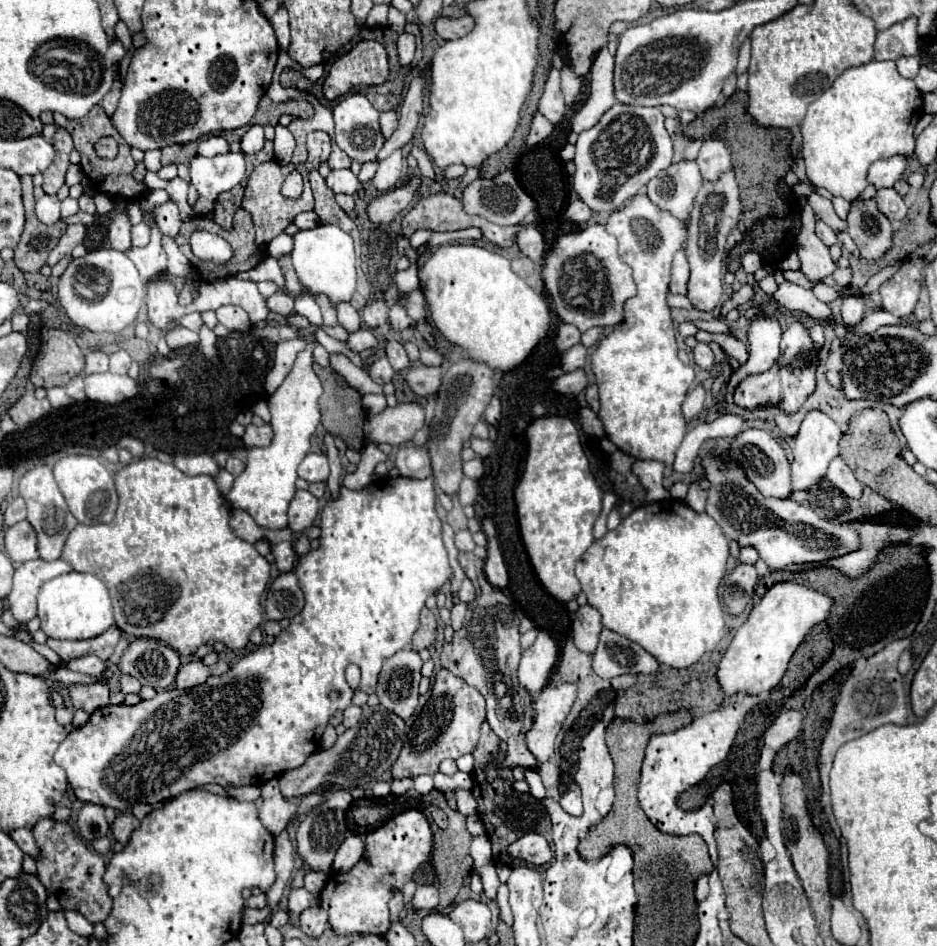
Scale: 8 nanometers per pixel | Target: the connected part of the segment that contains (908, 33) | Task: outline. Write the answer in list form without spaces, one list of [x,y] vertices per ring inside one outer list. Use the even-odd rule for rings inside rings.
[[[914,17],[902,21],[900,25],[892,25],[890,29],[876,35],[874,59],[896,61],[902,55],[918,55],[918,33]]]

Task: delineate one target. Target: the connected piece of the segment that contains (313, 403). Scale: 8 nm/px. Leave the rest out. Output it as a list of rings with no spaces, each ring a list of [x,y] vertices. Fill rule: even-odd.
[[[310,325],[308,329],[302,329],[302,335],[308,341],[308,347],[298,353],[298,359],[294,363],[292,373],[284,379],[284,383],[276,389],[274,395],[268,399],[268,407],[272,413],[272,429],[274,439],[268,447],[252,447],[248,449],[246,469],[242,475],[236,477],[232,491],[226,495],[230,505],[234,509],[244,509],[252,515],[258,527],[262,529],[286,529],[286,511],[288,503],[296,493],[296,467],[310,451],[310,437],[314,435],[318,423],[320,423],[320,409],[318,409],[318,397],[322,395],[322,385],[316,373],[312,371],[314,359],[312,349],[316,347],[316,337],[310,333],[316,329]]]

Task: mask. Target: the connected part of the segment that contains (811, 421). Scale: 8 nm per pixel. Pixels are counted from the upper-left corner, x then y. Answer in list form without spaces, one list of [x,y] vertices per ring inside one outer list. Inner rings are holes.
[[[810,411],[804,417],[798,435],[792,439],[792,453],[794,453],[794,461],[792,461],[792,475],[794,475],[792,479],[794,481],[792,483],[794,483],[796,491],[809,490],[822,477],[826,477],[830,461],[838,455],[840,437],[842,437],[840,425],[836,425],[826,413]]]

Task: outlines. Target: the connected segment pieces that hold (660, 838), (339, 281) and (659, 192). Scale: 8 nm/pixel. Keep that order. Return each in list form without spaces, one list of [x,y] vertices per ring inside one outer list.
[[[678,711],[678,713],[666,713],[658,715],[650,723],[636,725],[632,721],[620,721],[614,719],[606,727],[606,745],[610,751],[610,757],[614,759],[616,767],[616,801],[610,809],[610,813],[598,823],[590,833],[580,841],[578,853],[582,859],[600,859],[606,855],[612,847],[616,845],[626,845],[632,855],[634,855],[634,887],[642,887],[646,879],[658,879],[658,887],[666,887],[666,891],[674,891],[682,903],[690,903],[690,907],[696,907],[694,895],[690,895],[690,887],[694,887],[696,879],[700,875],[708,875],[714,865],[708,855],[708,847],[700,835],[686,835],[686,837],[676,837],[676,835],[666,835],[660,833],[644,815],[644,811],[638,805],[638,781],[640,781],[640,767],[644,759],[646,745],[652,735],[656,733],[666,733],[666,731],[676,731],[692,721],[692,715],[688,711]]]
[[[318,225],[294,235],[292,261],[302,287],[312,295],[326,295],[332,307],[350,301],[356,291],[356,253],[352,237],[338,225]]]
[[[680,161],[648,183],[648,197],[658,209],[670,211],[688,227],[690,207],[698,195],[698,187],[702,187],[698,165],[694,161]]]

